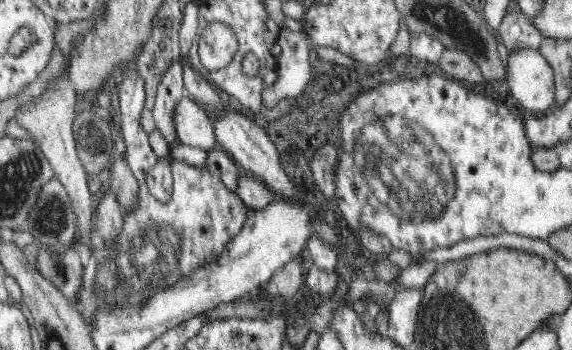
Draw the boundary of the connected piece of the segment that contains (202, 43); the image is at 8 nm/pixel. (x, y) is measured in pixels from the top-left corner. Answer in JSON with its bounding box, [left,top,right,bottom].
[196,22,239,70]

